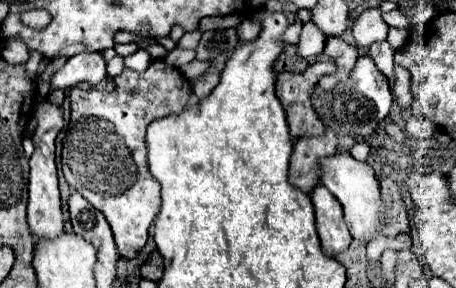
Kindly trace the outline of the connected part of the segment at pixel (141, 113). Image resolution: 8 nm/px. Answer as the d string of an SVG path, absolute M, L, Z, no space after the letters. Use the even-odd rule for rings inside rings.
M165 60L151 62L145 72L125 68L115 80L117 88L111 94L97 88L69 90L71 122L63 140L61 164L69 186L107 218L119 256L135 258L149 238L149 226L161 204L161 186L151 176L147 164L145 132L153 120L185 108L191 82L175 66L165 64Z

